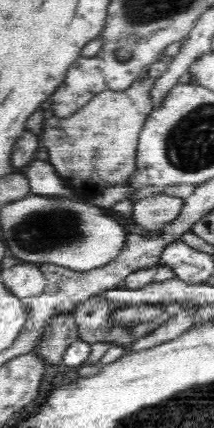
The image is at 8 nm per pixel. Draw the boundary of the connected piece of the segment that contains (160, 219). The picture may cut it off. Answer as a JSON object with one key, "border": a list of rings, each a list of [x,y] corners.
{"border":[[[162,193],[135,202],[131,216],[144,230],[161,231],[165,224],[176,220],[182,207],[182,198]]]}

